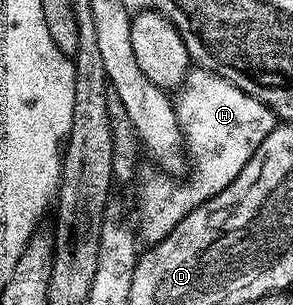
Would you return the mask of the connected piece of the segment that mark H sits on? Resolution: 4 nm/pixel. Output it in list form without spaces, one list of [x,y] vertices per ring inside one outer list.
[[[195,66],[186,72],[185,78],[173,96],[174,113],[178,118],[178,128],[181,131],[181,142],[186,143],[186,151],[190,154],[190,163],[194,168],[190,171],[186,183],[174,183],[167,193],[158,184],[154,171],[143,166],[136,179],[138,187],[138,223],[136,231],[141,242],[153,245],[164,241],[172,229],[192,209],[196,209],[204,201],[216,197],[248,165],[248,157],[256,153],[260,141],[272,133],[276,125],[276,116],[266,108],[256,97],[244,93],[244,89],[236,89],[224,77],[214,71],[205,71],[203,67]]]

